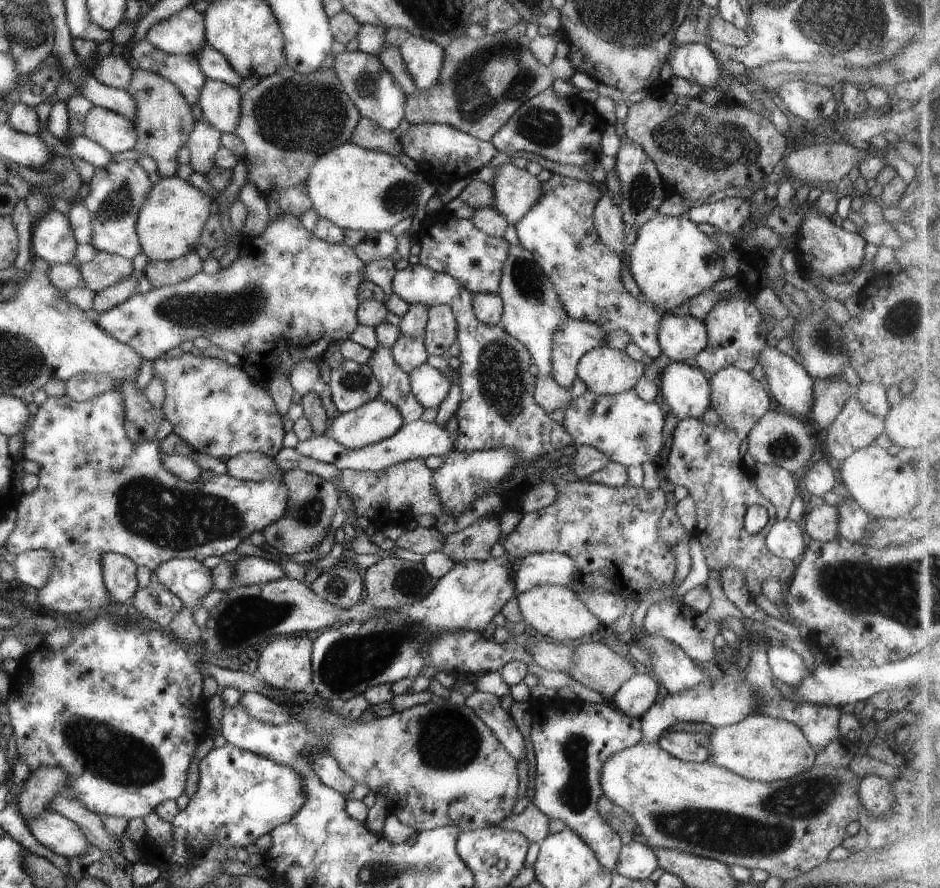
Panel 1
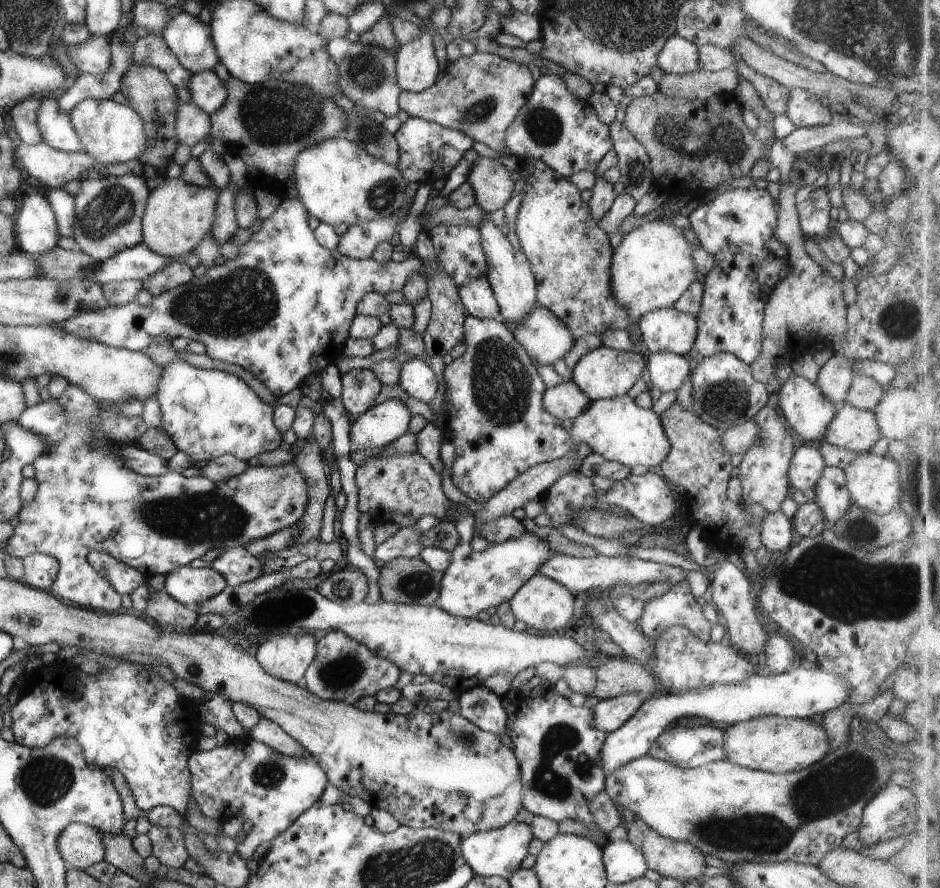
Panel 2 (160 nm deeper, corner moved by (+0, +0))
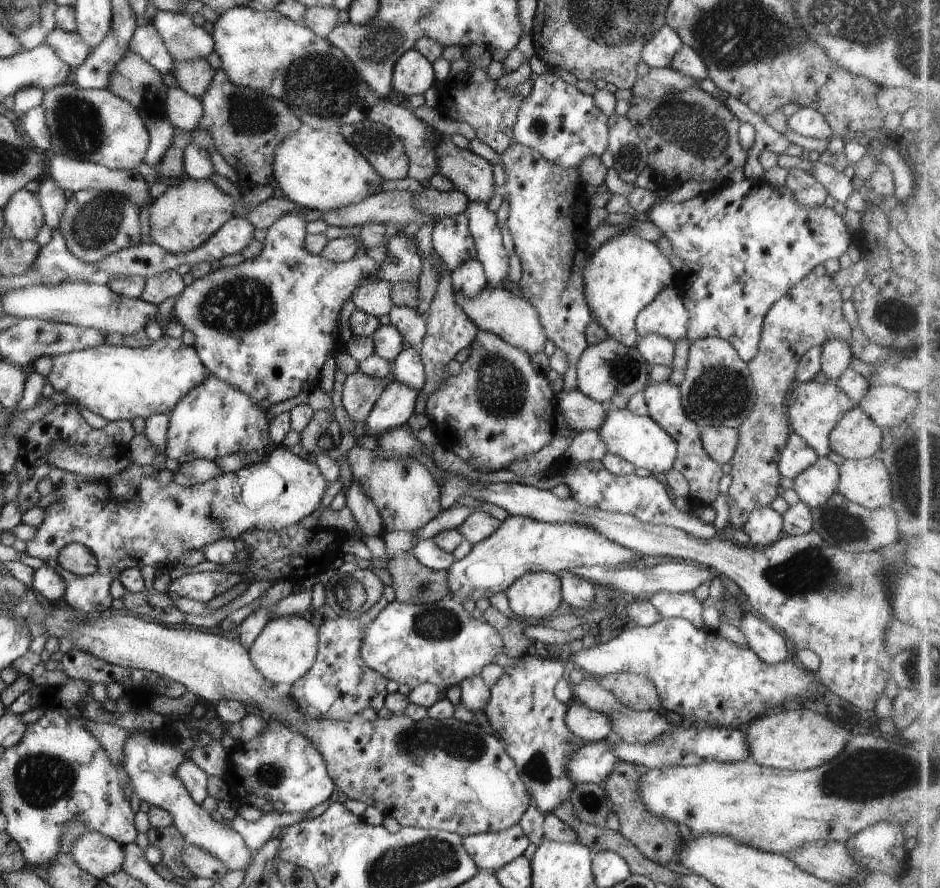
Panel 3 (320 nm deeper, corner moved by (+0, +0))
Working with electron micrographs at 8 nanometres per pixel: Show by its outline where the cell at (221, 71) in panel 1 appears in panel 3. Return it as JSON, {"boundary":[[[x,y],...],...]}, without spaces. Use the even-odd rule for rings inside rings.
{"boundary":[[[157,11],[151,20],[175,61],[207,58],[214,50],[212,35],[196,26],[191,14]]]}

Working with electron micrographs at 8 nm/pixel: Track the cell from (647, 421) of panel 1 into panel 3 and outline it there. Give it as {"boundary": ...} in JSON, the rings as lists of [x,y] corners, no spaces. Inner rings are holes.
{"boundary":[[[608,407],[606,420],[598,432],[610,453],[627,460],[635,468],[646,468],[652,476],[666,475],[670,472],[678,456],[673,436],[670,436],[652,417],[635,415],[626,408]]]}

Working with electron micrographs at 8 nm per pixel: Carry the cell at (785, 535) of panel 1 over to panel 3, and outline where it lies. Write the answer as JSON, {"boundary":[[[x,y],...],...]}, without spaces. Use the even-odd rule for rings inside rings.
{"boundary":[[[756,507],[741,528],[756,546],[766,547],[784,536],[783,518],[772,507]]]}

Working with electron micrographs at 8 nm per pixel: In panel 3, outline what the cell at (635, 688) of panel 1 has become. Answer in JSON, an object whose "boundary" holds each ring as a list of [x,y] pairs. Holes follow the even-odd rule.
{"boundary":[[[572,705],[565,716],[566,726],[577,738],[588,743],[606,739],[611,731],[611,720],[586,705]]]}

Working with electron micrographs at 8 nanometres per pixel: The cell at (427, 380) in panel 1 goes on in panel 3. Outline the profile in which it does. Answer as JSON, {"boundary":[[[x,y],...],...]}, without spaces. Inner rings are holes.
{"boundary":[[[414,347],[403,348],[393,361],[392,374],[395,380],[419,392],[425,381],[425,370],[417,350]]]}

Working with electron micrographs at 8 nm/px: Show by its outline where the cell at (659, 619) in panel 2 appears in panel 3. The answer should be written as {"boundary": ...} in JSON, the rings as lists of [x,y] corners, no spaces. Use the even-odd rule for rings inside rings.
{"boundary":[[[657,592],[649,597],[654,608],[663,618],[680,617],[689,620],[698,628],[705,626],[702,620],[702,603],[694,597],[693,593]]]}

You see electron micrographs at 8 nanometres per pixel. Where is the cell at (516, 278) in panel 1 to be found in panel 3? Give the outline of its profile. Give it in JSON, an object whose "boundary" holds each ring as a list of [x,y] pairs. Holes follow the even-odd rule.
{"boundary":[[[470,201],[464,214],[476,247],[476,258],[482,263],[487,281],[491,287],[502,287],[502,280],[510,281],[509,257],[502,243],[496,213],[490,211],[482,201]]]}

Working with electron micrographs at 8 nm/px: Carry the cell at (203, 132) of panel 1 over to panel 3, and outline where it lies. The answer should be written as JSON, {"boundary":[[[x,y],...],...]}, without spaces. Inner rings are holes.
{"boundary":[[[178,85],[167,88],[165,106],[162,111],[174,128],[178,127],[188,132],[198,128],[202,118],[202,109],[202,103],[198,97],[192,96]]]}

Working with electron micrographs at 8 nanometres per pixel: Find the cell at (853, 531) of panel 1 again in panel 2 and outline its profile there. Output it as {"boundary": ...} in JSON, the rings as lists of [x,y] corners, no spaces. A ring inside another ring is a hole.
{"boundary":[[[825,466],[822,474],[815,484],[815,504],[824,513],[825,520],[831,523],[836,522],[852,504],[845,472],[839,467]]]}

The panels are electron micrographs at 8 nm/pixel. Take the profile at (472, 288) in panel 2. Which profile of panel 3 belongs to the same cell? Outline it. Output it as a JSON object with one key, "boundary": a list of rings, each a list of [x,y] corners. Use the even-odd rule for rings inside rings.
{"boundary":[[[469,258],[461,262],[450,272],[449,280],[453,284],[455,292],[467,297],[473,297],[489,284],[482,263],[477,258]]]}

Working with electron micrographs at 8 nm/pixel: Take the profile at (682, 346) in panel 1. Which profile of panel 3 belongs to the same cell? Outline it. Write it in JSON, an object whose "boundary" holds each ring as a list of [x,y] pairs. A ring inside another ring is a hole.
{"boundary":[[[672,286],[662,289],[636,315],[635,325],[641,337],[654,333],[676,343],[686,336],[688,319],[679,291]]]}

